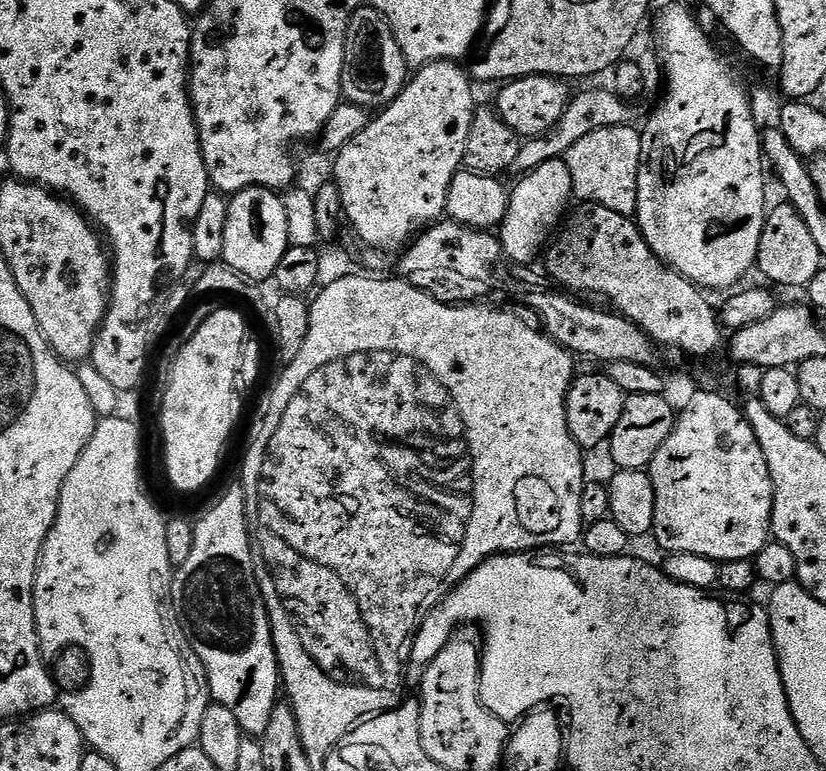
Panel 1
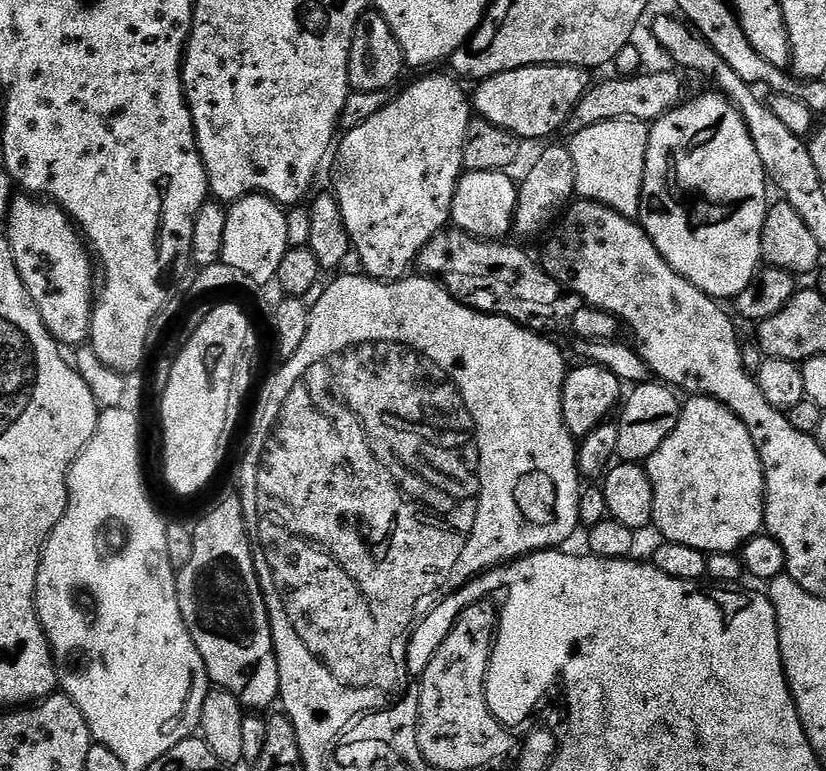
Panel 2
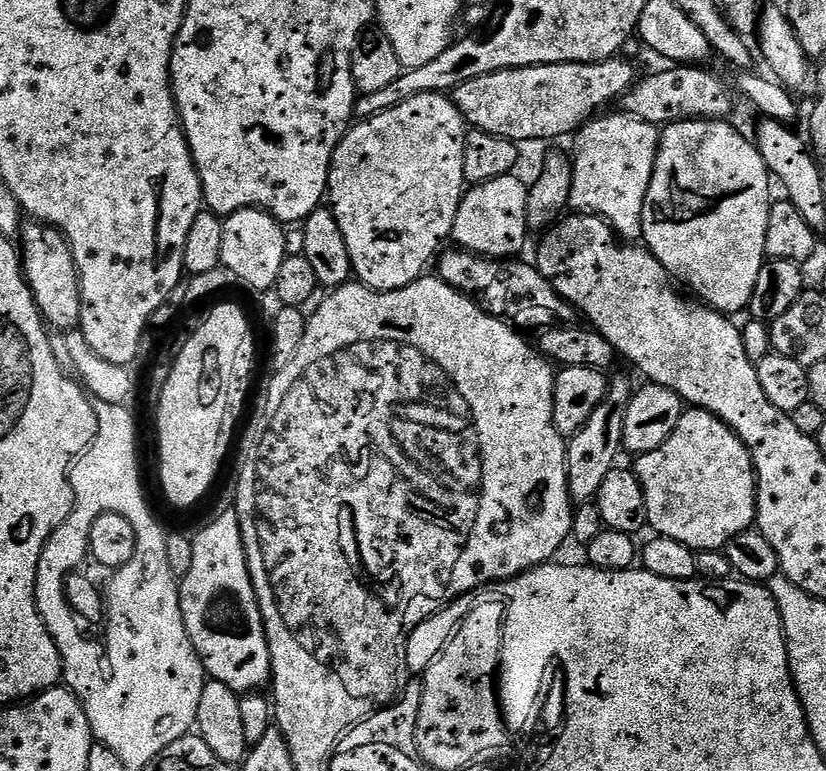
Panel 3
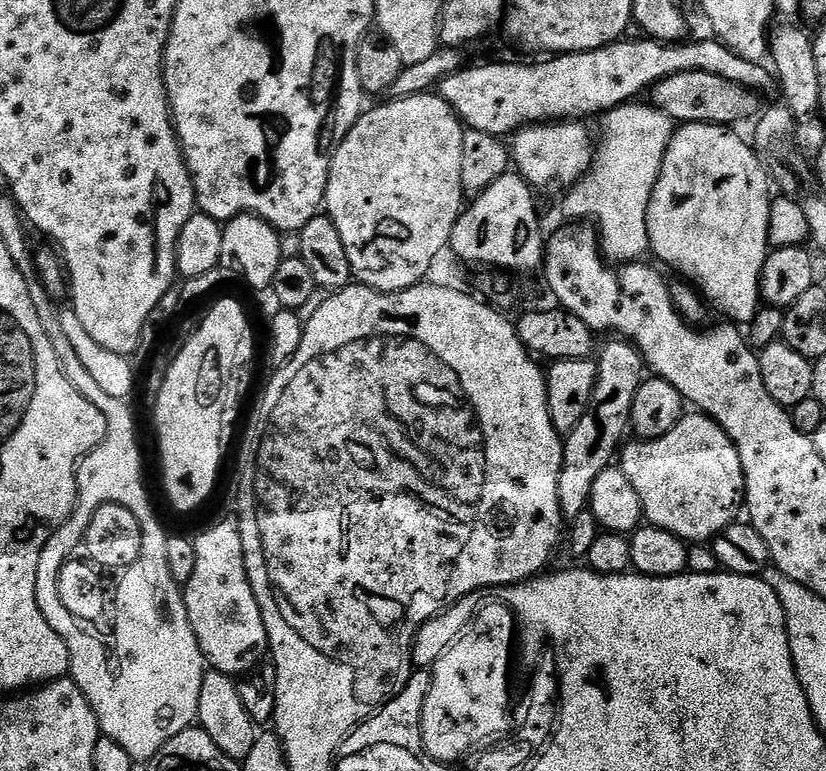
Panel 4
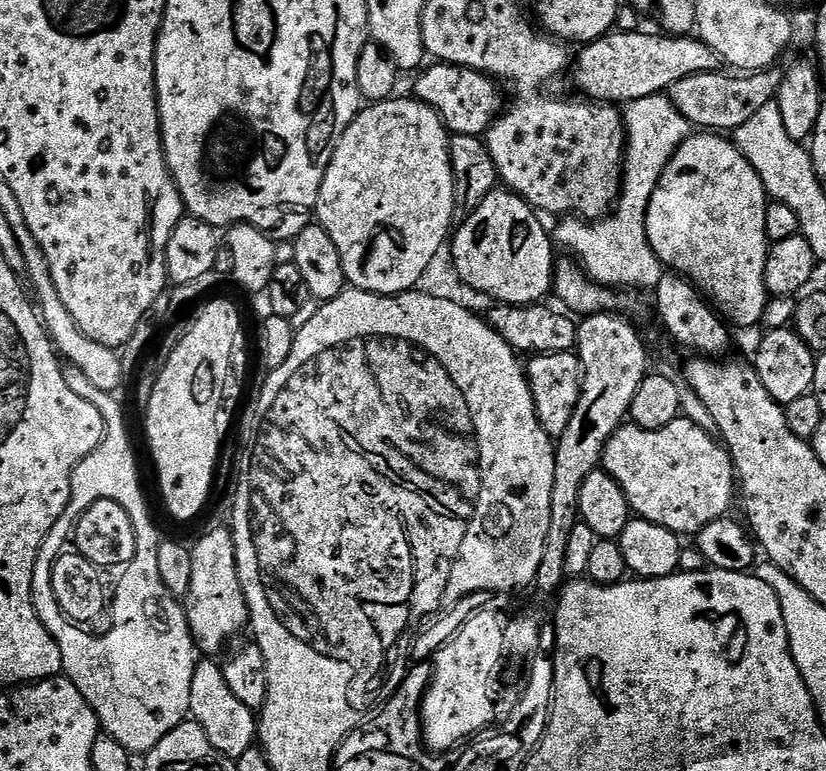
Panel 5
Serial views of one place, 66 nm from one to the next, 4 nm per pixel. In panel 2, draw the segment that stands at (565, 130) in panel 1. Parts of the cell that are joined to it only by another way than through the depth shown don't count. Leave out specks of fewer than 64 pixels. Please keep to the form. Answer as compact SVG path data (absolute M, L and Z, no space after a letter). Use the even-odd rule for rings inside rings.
M679 71L666 73L637 74L625 78L604 80L601 84L593 83L588 93L572 107L572 116L566 125L569 133L581 132L590 126L598 126L598 122L614 122L615 120L637 120L651 125L652 121L662 118L671 108L684 103L685 77Z

